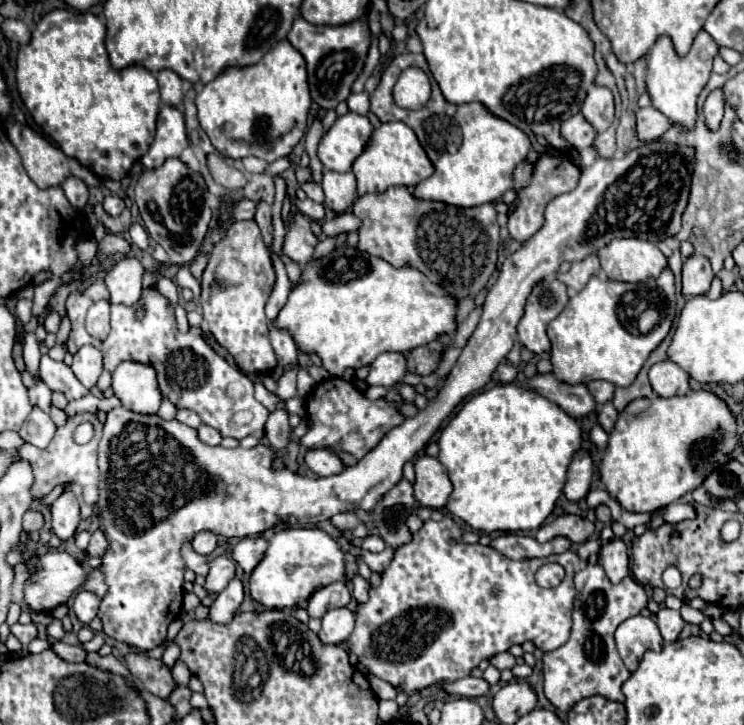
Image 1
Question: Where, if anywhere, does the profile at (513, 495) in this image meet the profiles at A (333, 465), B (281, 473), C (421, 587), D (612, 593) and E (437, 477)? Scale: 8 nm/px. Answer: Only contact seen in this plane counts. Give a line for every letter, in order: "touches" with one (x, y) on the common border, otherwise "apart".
A: apart
B: touches (476, 392)
C: touches (454, 517)
D: apart
E: touches (448, 477)

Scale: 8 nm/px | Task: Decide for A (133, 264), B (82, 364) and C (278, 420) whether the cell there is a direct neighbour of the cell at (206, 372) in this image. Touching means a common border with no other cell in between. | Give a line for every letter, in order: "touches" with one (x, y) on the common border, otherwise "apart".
A: touches (129, 305)
B: touches (98, 349)
C: touches (264, 426)

